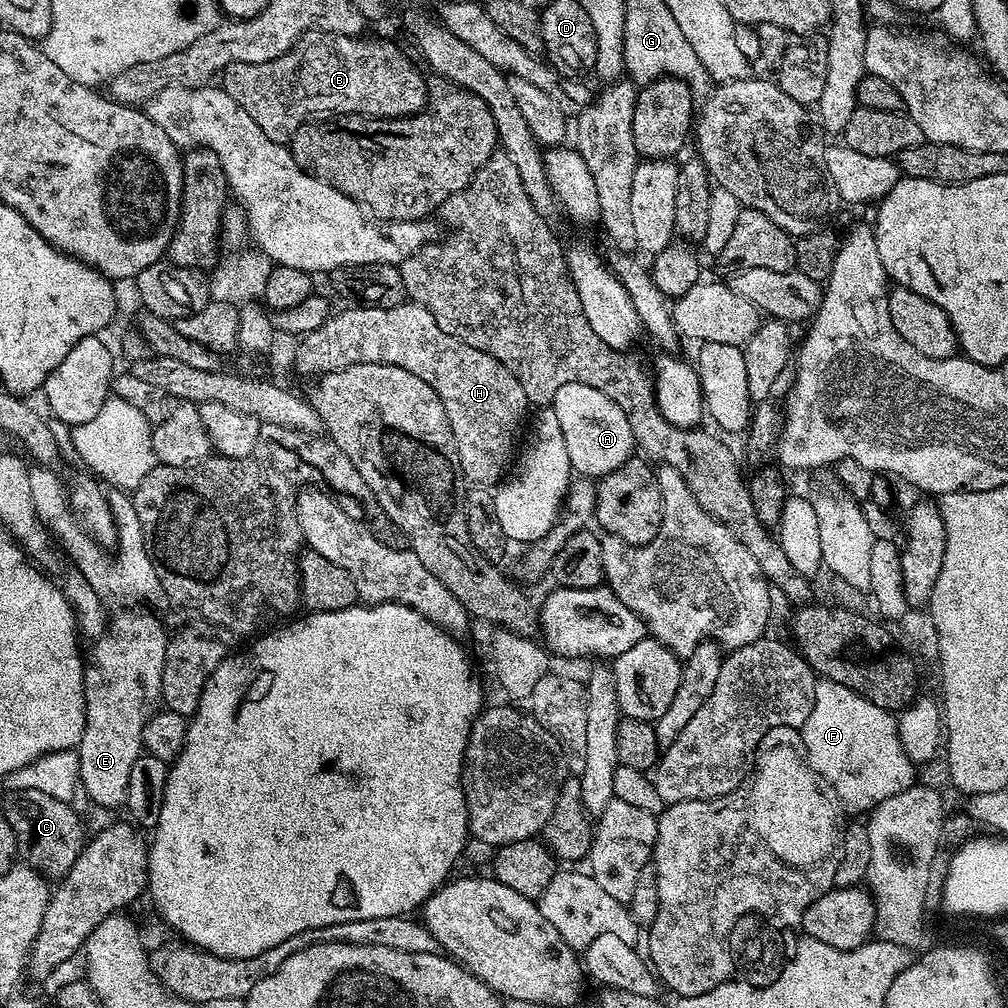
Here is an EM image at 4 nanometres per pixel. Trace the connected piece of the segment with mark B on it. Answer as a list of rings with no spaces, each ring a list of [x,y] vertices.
[[[313,30],[305,32],[299,42],[286,54],[270,62],[234,62],[226,66],[222,73],[222,87],[230,98],[274,142],[287,145],[298,129],[309,123],[319,112],[328,118],[339,118],[349,114],[371,116],[385,120],[396,120],[400,116],[415,116],[424,111],[428,102],[429,81],[424,81],[412,60],[396,44],[388,40],[364,40],[354,36],[343,36],[333,32]]]

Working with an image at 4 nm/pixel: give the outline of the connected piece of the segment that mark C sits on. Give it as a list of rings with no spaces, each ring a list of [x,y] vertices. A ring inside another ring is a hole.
[[[42,790],[9,791],[7,795],[2,814],[14,830],[17,849],[28,851],[27,863],[37,872],[48,878],[63,878],[86,843],[84,824],[72,809],[73,805],[66,800],[50,798],[50,794],[42,794]]]

